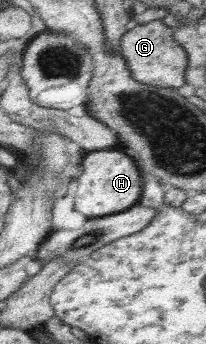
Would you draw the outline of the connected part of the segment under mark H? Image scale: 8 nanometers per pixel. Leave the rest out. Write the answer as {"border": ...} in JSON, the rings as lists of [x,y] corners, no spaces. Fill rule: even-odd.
{"border":[[[123,148],[94,150],[84,158],[84,171],[74,192],[75,209],[86,217],[119,214],[136,206],[143,198],[144,175],[132,155]]]}

